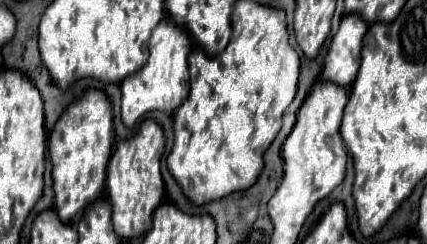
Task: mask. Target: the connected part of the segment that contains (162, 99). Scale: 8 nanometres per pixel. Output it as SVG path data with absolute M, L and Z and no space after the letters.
M161 19L161 23L155 27L151 35L151 45L149 45L151 55L147 63L137 73L125 77L125 81L121 83L121 91L123 91L121 121L125 127L133 127L137 119L149 111L173 113L177 107L181 107L185 97L189 97L187 55L191 53L191 49L193 43L189 33L183 27L173 25L169 19Z

